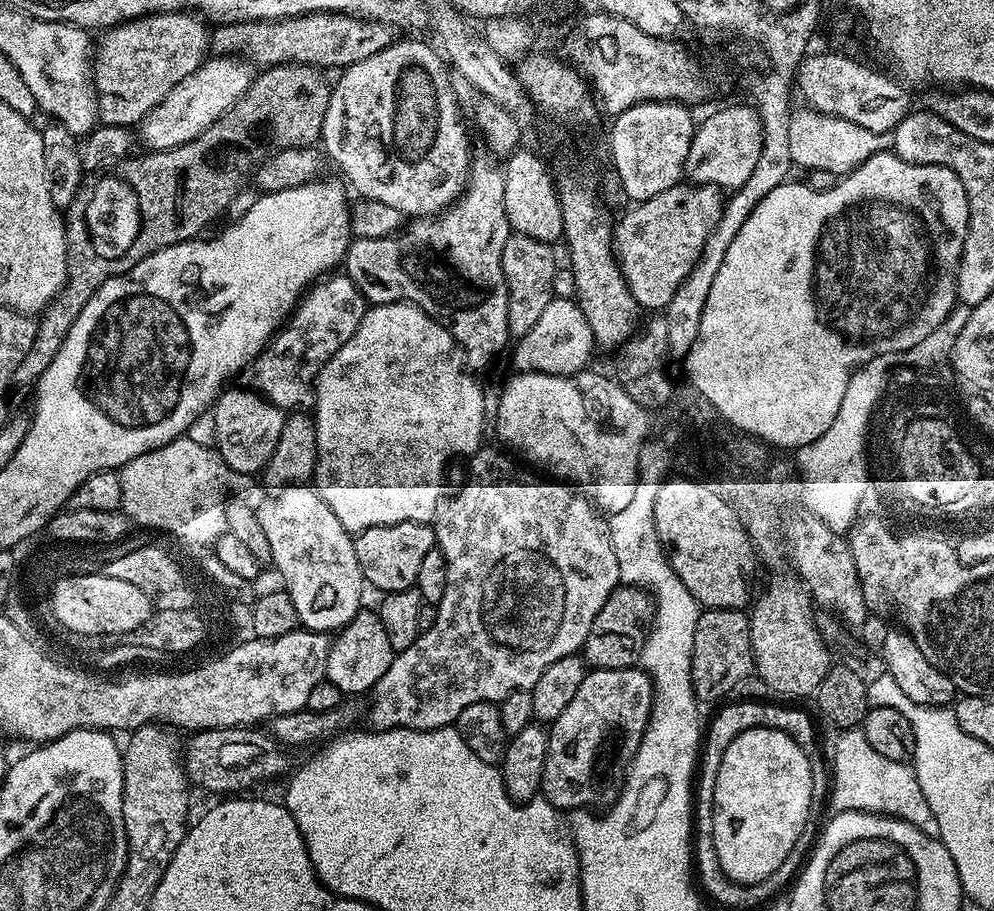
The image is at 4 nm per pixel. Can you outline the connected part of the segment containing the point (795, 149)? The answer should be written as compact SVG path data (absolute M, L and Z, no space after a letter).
M793 111L789 118L790 158L793 165L804 167L804 170L828 170L837 174L847 174L866 162L876 152L883 152L889 147L890 140L883 132L862 130L854 122L846 122L837 116L828 116L824 112Z

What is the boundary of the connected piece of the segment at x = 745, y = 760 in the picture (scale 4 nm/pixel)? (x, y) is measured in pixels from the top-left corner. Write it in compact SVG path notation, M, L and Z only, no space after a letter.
M751 728L722 754L714 786L712 841L722 870L736 884L757 884L786 859L806 825L814 782L810 762L785 732Z

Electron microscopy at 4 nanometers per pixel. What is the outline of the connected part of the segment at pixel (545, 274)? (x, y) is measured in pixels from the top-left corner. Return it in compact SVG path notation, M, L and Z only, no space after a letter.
M515 234L509 235L506 246L502 250L502 274L508 287L508 334L509 337L524 336L538 322L542 310L554 298L551 283L558 261L553 245L543 244L534 238L526 238Z

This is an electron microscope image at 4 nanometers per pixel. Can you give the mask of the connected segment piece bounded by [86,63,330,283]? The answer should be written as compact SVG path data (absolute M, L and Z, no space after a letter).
M287 63L274 65L272 67L265 67L263 71L261 71L259 75L253 79L252 84L248 88L247 92L245 92L240 99L236 100L232 104L232 107L229 108L224 115L217 118L207 130L205 130L202 134L198 134L198 138L196 140L191 140L188 144L183 144L177 148L169 148L166 152L157 152L152 150L147 154L144 154L148 156L138 157L139 155L137 155L131 162L125 163L123 167L127 170L128 176L130 176L130 178L132 178L132 182L138 186L138 192L144 192L144 198L146 198L146 202L144 202L144 208L146 208L146 212L144 212L144 222L142 222L140 230L136 230L136 232L130 236L130 238L134 240L134 244L130 244L130 246L124 250L124 258L126 258L126 264L124 264L124 266L116 266L116 256L112 256L112 258L106 258L102 264L86 264L86 266L88 266L88 268L86 268L86 270L88 270L88 274L92 274L92 272L94 272L94 274L96 274L96 282L105 283L110 278L126 274L134 266L138 266L138 262L142 262L144 259L146 259L146 257L148 257L150 254L154 254L160 248L181 244L184 240L197 239L197 237L203 233L200 231L202 231L207 224L214 223L215 220L227 210L228 203L230 203L231 200L239 194L240 187L242 187L244 184L244 175L246 175L248 171L249 175L249 173L253 171L254 166L259 165L261 162L267 161L269 159L270 153L275 154L277 152L285 152L291 148L306 148L315 145L317 141L321 139L320 131L324 125L324 119L326 118L326 106L328 105L328 93L330 91L329 81L324 81L323 74L325 73L321 71L319 67L313 67L310 64Z

